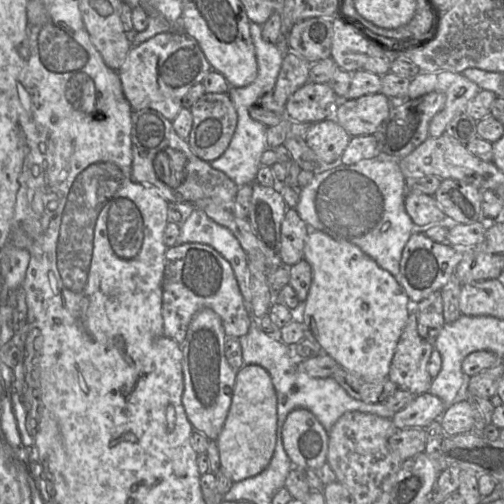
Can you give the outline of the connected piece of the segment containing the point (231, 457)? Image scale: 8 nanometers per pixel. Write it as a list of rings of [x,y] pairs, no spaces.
[[[257,364],[243,365],[236,373],[232,403],[216,439],[222,471],[234,483],[267,468],[276,447],[277,420],[277,394],[270,374]]]

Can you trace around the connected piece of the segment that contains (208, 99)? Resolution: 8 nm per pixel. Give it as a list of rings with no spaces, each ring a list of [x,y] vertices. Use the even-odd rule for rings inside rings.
[[[204,93],[190,108],[193,118],[186,139],[193,153],[211,162],[228,148],[238,115],[228,93]]]

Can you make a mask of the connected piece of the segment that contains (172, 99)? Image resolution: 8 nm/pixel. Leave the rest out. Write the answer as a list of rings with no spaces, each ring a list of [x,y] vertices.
[[[163,32],[131,47],[117,72],[132,111],[151,108],[172,121],[182,108],[182,98],[210,69],[211,65],[195,39],[185,32]]]

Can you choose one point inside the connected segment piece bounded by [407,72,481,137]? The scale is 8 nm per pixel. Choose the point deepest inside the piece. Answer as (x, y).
(458, 89)

